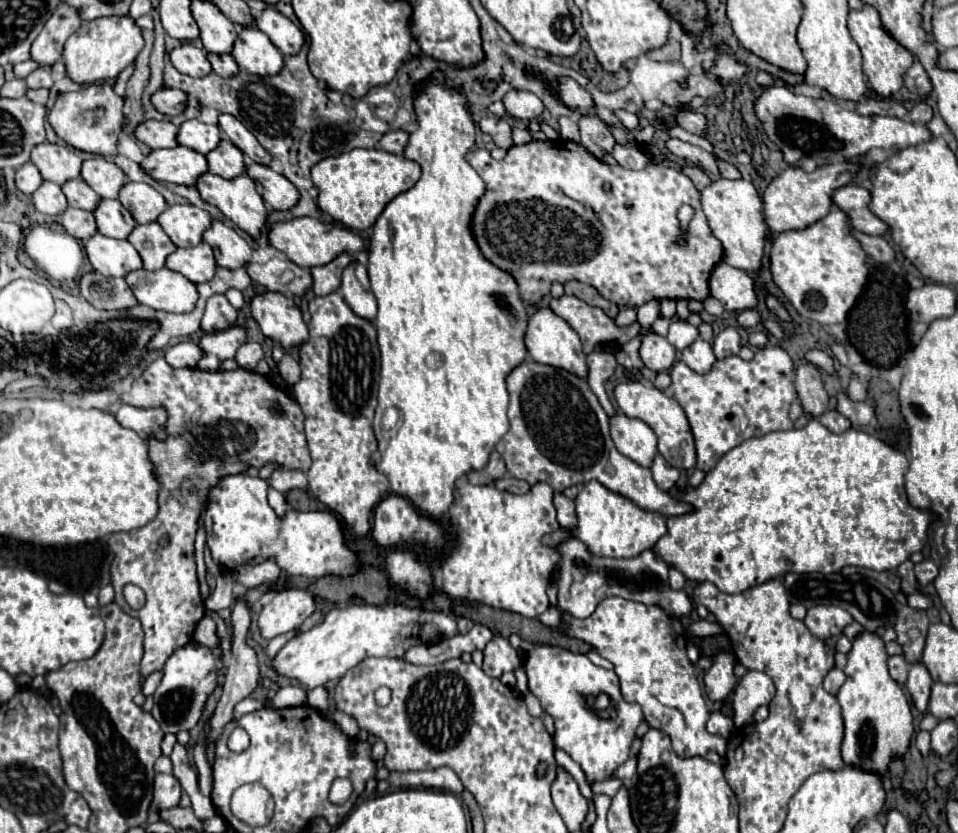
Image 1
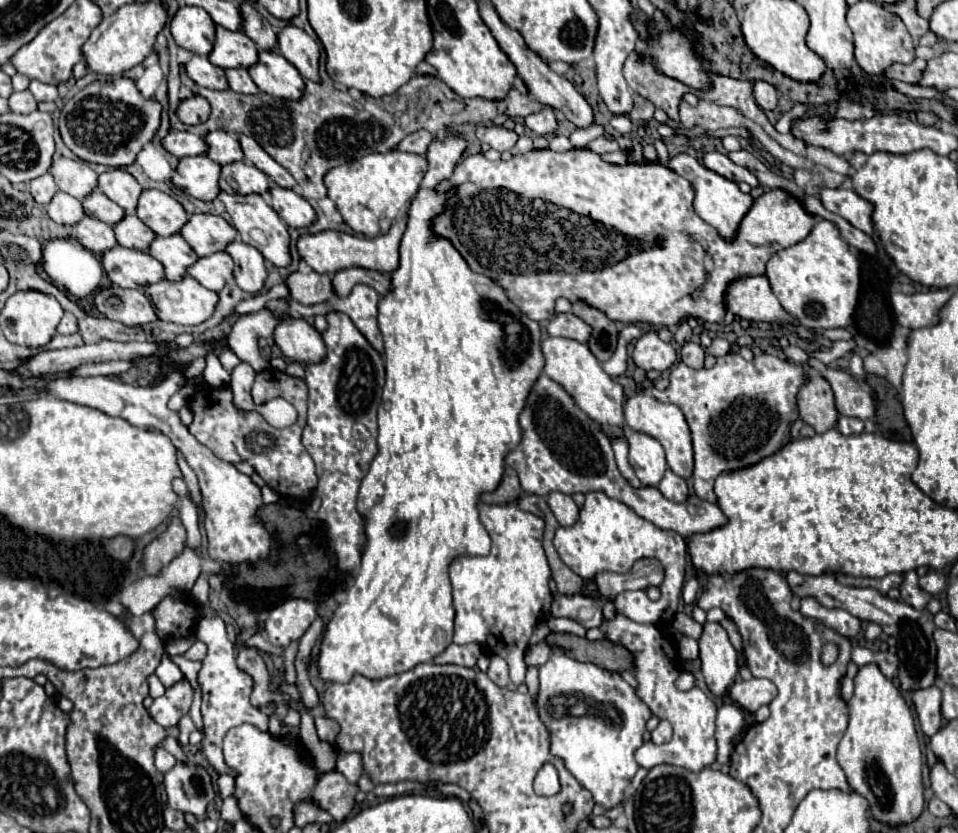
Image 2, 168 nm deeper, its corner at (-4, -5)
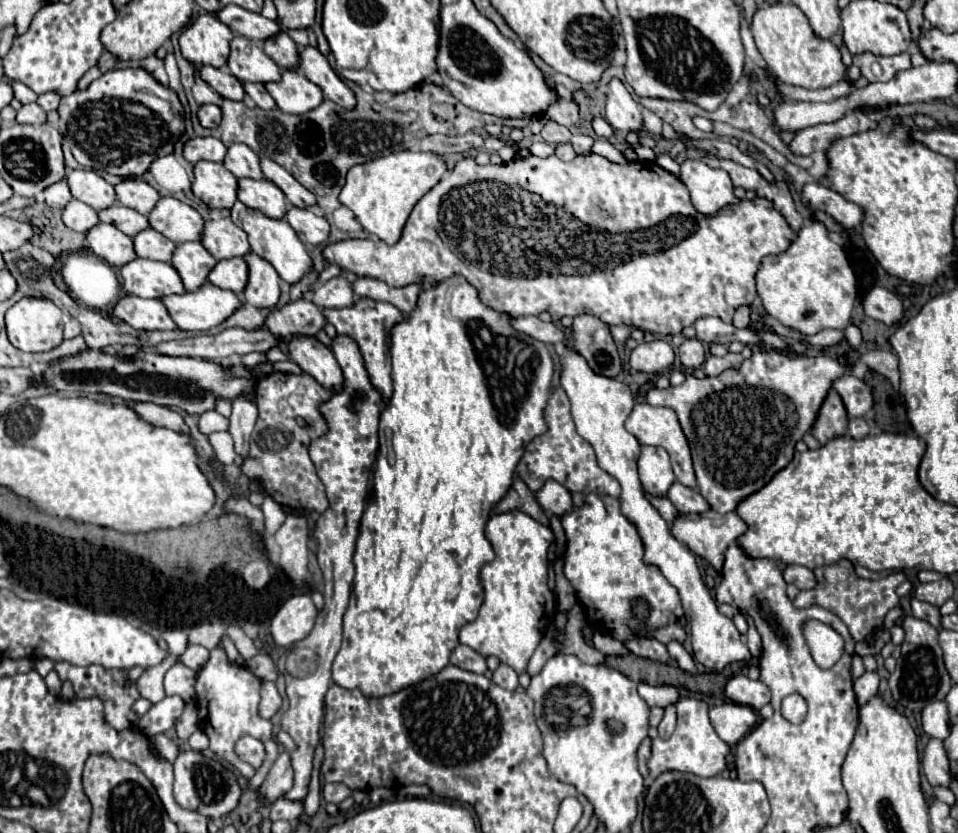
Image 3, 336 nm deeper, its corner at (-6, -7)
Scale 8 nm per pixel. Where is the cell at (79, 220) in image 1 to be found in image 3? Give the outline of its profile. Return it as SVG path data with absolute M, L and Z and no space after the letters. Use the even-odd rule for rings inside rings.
M99 222L95 228L91 228L87 232L87 244L93 254L117 268L137 258L133 250L133 240L121 230L117 230L113 224Z

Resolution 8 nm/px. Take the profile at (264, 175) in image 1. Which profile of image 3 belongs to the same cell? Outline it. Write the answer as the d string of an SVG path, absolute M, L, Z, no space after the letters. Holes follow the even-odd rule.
M291 206L285 212L285 220L291 224L297 236L309 246L323 244L329 238L329 222L323 216L317 216L315 212L311 212L309 208Z

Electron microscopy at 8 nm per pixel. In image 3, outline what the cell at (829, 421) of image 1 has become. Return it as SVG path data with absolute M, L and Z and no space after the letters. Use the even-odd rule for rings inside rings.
M851 418L851 420L849 420L847 434L849 434L851 438L855 438L855 440L865 438L865 436L869 434L869 426L867 426L867 422L865 422L863 418Z

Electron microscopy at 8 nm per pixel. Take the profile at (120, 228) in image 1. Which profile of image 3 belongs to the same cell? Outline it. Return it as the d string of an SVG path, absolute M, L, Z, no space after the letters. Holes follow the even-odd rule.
M145 228L137 236L133 236L133 246L139 258L161 260L161 262L169 262L175 250L175 242L167 240L163 234L155 232L153 228Z

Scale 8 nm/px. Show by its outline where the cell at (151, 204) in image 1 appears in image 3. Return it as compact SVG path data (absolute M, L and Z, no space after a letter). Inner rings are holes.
M171 196L159 198L159 202L149 212L147 218L153 230L157 230L175 244L195 242L201 238L203 230L201 214L177 198Z

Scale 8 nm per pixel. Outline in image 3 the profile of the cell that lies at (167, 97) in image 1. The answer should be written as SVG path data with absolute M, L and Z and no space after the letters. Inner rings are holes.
M203 104L197 110L197 118L203 128L217 128L221 122L221 110L217 104Z

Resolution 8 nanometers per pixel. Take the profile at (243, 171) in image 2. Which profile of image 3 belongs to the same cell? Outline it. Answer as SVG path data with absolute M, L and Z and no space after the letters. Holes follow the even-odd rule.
M239 178L237 198L255 210L261 210L269 218L283 218L285 210L291 206L285 194L269 180Z

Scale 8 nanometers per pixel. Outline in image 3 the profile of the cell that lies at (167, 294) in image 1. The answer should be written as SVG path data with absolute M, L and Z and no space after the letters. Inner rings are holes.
M209 282L195 292L163 296L161 302L167 308L169 316L175 320L175 324L181 330L191 332L209 330L221 324L241 306L241 300L235 292L221 290Z

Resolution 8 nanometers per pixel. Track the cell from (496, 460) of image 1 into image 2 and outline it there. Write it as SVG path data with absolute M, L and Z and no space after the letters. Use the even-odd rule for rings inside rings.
M505 466L505 474L503 474L503 480L497 486L497 490L483 494L481 500L485 504L509 504L509 502L517 502L519 496L521 496L521 486L519 486L517 472L509 466Z

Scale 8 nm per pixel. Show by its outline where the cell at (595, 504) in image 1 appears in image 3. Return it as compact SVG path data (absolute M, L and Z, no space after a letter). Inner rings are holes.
M589 494L581 508L575 508L561 518L561 524L567 536L563 572L573 584L577 598L585 604L587 620L591 624L611 630L617 640L633 636L631 630L635 618L631 616L631 600L641 598L651 604L647 620L651 628L671 624L677 616L683 616L679 592L667 584L667 578L659 568L651 568L651 564L643 562L643 542L639 540L639 532L635 532L635 524L619 512L619 502L615 498Z

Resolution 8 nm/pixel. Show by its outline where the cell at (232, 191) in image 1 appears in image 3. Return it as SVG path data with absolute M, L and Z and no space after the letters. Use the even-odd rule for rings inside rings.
M235 202L233 208L231 208L231 220L247 232L249 236L249 246L251 246L251 252L255 252L257 256L265 258L267 262L271 262L271 266L277 270L277 274L289 282L289 284L295 284L299 282L309 270L311 270L311 258L309 258L309 252L305 248L305 244L299 240L297 232L289 226L289 222L285 218L281 220L275 220L275 218L269 218L265 216L261 210L253 210L249 206L245 206L243 202Z

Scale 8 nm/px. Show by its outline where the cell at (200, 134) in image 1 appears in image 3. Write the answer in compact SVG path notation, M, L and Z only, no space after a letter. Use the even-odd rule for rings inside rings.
M231 144L227 148L227 156L223 160L225 168L233 172L237 178L255 178L261 180L261 168L259 168L259 156L245 144Z

